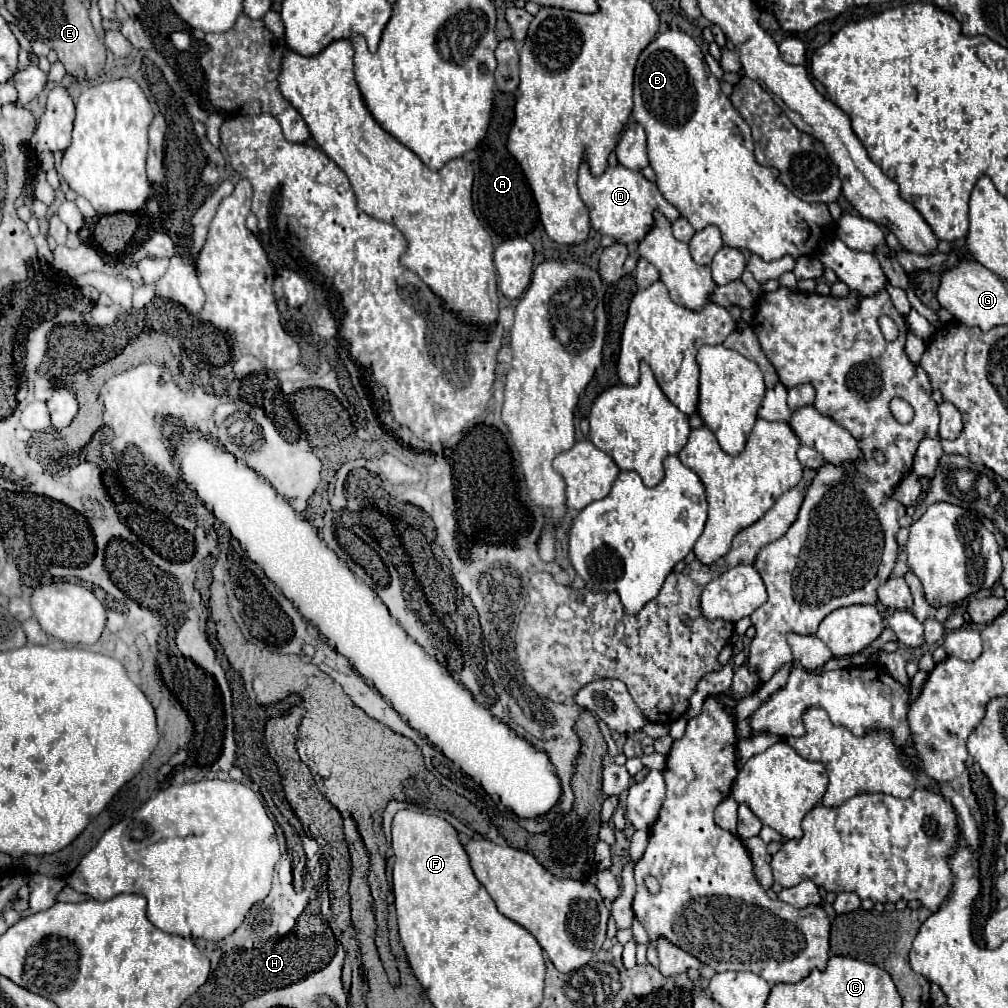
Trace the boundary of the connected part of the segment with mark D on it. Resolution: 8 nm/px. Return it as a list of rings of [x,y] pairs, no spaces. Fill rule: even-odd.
[[[580,166],[580,176],[578,176],[578,190],[584,200],[584,204],[590,210],[590,224],[596,232],[602,236],[610,236],[622,244],[634,244],[640,242],[644,236],[636,234],[636,230],[650,230],[654,226],[654,212],[660,212],[668,218],[668,222],[674,222],[680,218],[678,210],[664,200],[656,184],[648,182],[640,172],[628,170],[624,166],[608,168],[602,176],[592,176],[588,172],[588,166]],[[624,224],[636,224],[636,228],[622,228]]]

